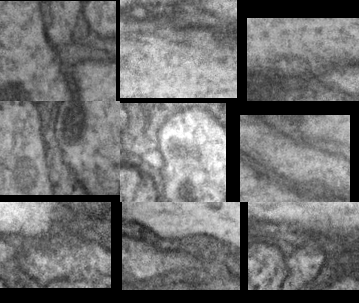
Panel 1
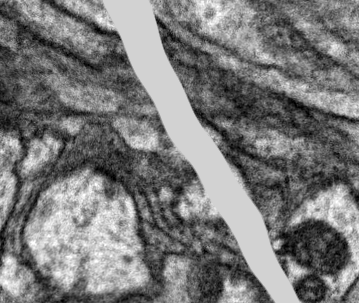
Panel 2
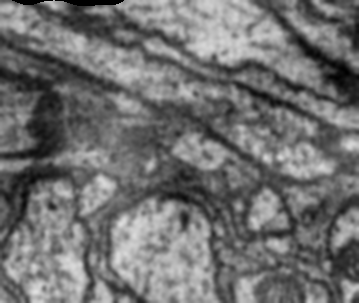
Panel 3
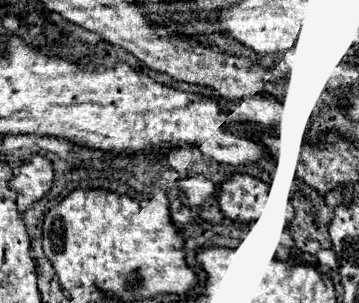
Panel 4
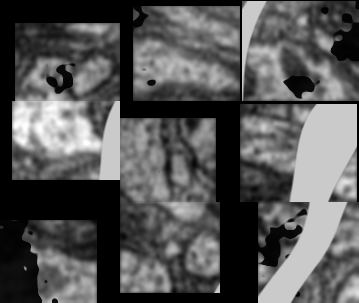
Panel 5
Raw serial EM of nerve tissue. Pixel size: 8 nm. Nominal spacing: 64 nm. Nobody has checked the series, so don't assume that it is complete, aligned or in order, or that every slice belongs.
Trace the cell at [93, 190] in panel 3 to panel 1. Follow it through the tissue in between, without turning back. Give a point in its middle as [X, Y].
[303, 267]

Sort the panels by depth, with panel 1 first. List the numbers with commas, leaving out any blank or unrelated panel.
1, 4, 5, 2, 3

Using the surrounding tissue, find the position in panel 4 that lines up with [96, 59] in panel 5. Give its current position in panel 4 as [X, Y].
[32, 162]

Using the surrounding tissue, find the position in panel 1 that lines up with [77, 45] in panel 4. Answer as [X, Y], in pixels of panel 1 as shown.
[207, 34]

